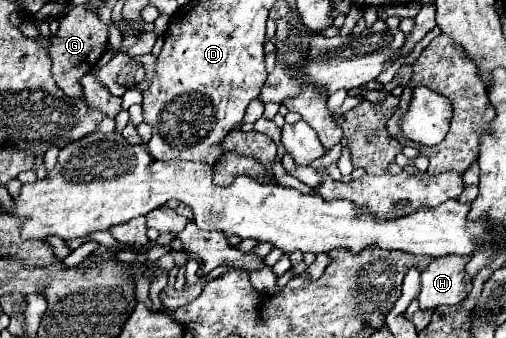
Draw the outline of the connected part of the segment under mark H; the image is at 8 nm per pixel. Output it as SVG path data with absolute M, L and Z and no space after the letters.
M447 255L447 257L433 259L429 263L429 267L421 273L419 305L423 309L431 309L431 307L439 307L439 305L457 305L457 303L461 303L471 291L471 281L467 281L467 269L465 269L469 259L471 257L457 257L457 255Z

